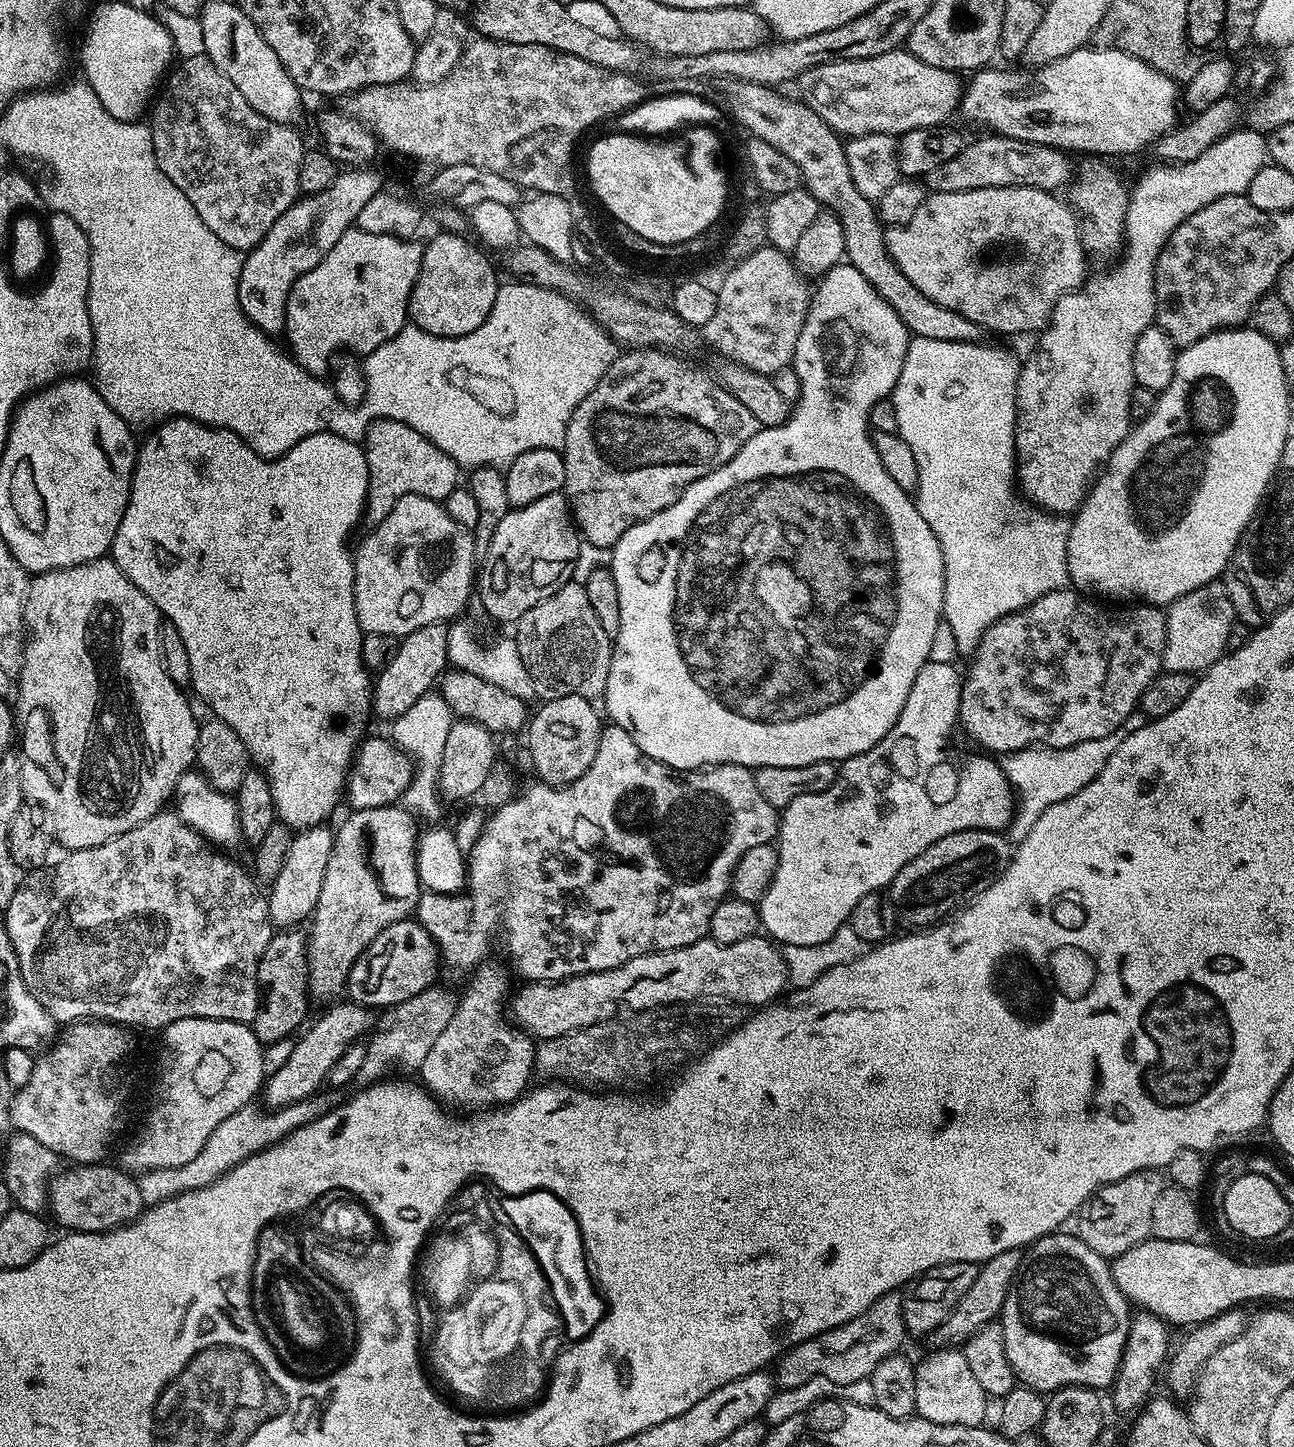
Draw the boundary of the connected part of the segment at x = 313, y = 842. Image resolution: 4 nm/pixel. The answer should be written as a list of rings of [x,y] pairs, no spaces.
[[[328,826],[305,828],[297,831],[290,842],[290,854],[278,873],[278,878],[270,885],[266,896],[266,907],[272,927],[276,930],[292,930],[307,921],[316,909],[318,894],[322,894],[322,878],[326,878],[326,862],[330,862],[333,829]]]

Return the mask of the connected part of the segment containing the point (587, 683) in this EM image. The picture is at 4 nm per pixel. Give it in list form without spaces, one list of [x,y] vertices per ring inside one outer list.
[[[572,582],[561,583],[549,596],[542,598],[542,602],[530,606],[530,610],[526,610],[526,614],[522,614],[522,618],[514,622],[516,649],[534,682],[536,696],[544,700],[553,700],[559,696],[603,697],[610,674],[613,637],[608,636],[606,630],[602,630],[594,609],[590,607],[590,598],[586,598],[583,583],[568,583]]]

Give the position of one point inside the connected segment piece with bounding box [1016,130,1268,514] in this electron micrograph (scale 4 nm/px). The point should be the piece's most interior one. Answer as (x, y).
(1073, 398)

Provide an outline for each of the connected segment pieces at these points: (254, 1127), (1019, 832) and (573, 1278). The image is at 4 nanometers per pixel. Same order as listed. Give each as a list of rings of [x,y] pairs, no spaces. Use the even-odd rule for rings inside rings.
[[[324,1094],[309,1096],[306,1100],[299,1100],[293,1104],[288,1104],[285,1108],[277,1108],[271,1114],[267,1111],[255,1112],[255,1107],[249,1106],[230,1114],[226,1122],[222,1122],[206,1138],[206,1146],[198,1150],[196,1158],[190,1158],[186,1166],[177,1168],[154,1168],[143,1173],[144,1177],[139,1177],[140,1193],[145,1205],[160,1204],[164,1200],[169,1200],[175,1196],[181,1196],[183,1192],[193,1192],[210,1182],[214,1182],[219,1176],[225,1176],[230,1169],[238,1166],[246,1158],[250,1158],[261,1149],[283,1139],[289,1133],[295,1132],[303,1124],[308,1124],[311,1120],[316,1120],[320,1116],[325,1116],[330,1110],[330,1103]]]
[[[1137,710],[1126,718],[1122,726],[1118,726],[1118,730],[1106,734],[1106,738],[1090,738],[1069,748],[1023,748],[1020,752],[1007,753],[1003,757],[1002,767],[1014,793],[1014,811],[1012,822],[1006,829],[1007,839],[1013,845],[1021,844],[1026,834],[1034,830],[1034,822],[1042,818],[1042,814],[1050,810],[1054,802],[1062,802],[1078,794],[1082,786],[1094,782],[1094,778],[1102,774],[1102,766],[1110,762],[1110,754],[1114,754],[1114,750],[1118,750],[1118,746],[1122,746],[1122,742],[1126,742],[1134,730],[1142,730],[1145,723],[1143,711]]]
[[[530,1191],[524,1195],[503,1197],[501,1203],[506,1205],[512,1221],[511,1225],[517,1230],[519,1236],[525,1239],[530,1248],[535,1248],[536,1255],[539,1255],[540,1260],[544,1261],[545,1267],[548,1267],[548,1275],[552,1280],[552,1287],[555,1289],[561,1313],[567,1321],[568,1333],[572,1341],[581,1340],[591,1334],[596,1329],[598,1322],[603,1319],[606,1305],[591,1278],[587,1257],[584,1254],[584,1244],[581,1242],[580,1227],[574,1216],[570,1214],[569,1208],[556,1195],[550,1194],[548,1191]]]

